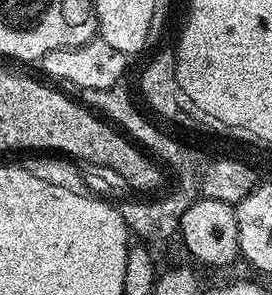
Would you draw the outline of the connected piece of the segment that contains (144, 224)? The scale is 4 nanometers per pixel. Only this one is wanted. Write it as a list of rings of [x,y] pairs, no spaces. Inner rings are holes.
[[[118,84],[111,89],[75,89],[73,97],[80,105],[87,106],[110,124],[118,127],[132,141],[142,146],[156,162],[162,163],[168,170],[171,168],[179,176],[175,181],[175,190],[164,201],[139,201],[136,205],[122,206],[121,209],[123,222],[134,236],[135,233],[139,236],[136,238],[140,242],[167,241],[171,236],[174,238],[178,234],[181,215],[185,215],[185,211],[200,196],[201,189],[197,184],[197,169],[195,173],[197,153],[194,148],[179,149],[179,145],[175,145],[175,141],[167,141],[167,137],[159,137],[159,133],[155,133],[155,129],[147,129],[147,125],[143,125],[143,121],[139,121],[139,117],[135,117],[138,107],[132,94],[130,97],[123,88],[122,84]]]

